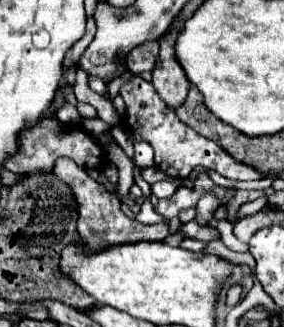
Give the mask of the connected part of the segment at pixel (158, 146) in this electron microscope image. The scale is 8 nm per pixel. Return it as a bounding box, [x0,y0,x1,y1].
[122,77,260,181]

